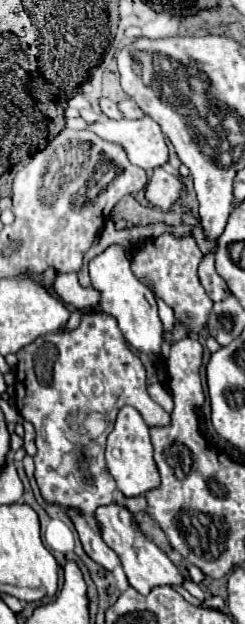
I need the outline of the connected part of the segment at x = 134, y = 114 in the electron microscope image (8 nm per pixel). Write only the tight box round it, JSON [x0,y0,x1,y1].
[119,100,143,118]

